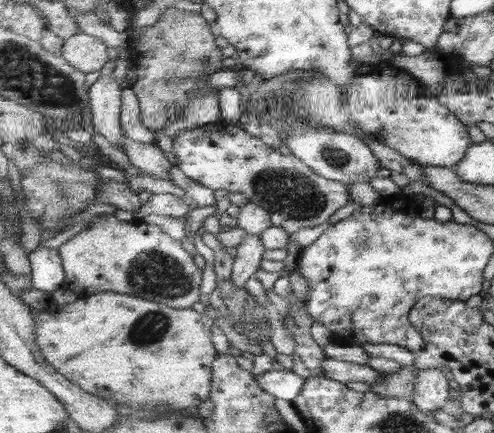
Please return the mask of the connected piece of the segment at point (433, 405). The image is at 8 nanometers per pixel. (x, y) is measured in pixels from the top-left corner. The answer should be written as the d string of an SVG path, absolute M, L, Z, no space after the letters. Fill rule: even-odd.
M420 368L420 377L416 380L416 391L412 397L426 414L443 409L450 400L452 385L443 368Z

